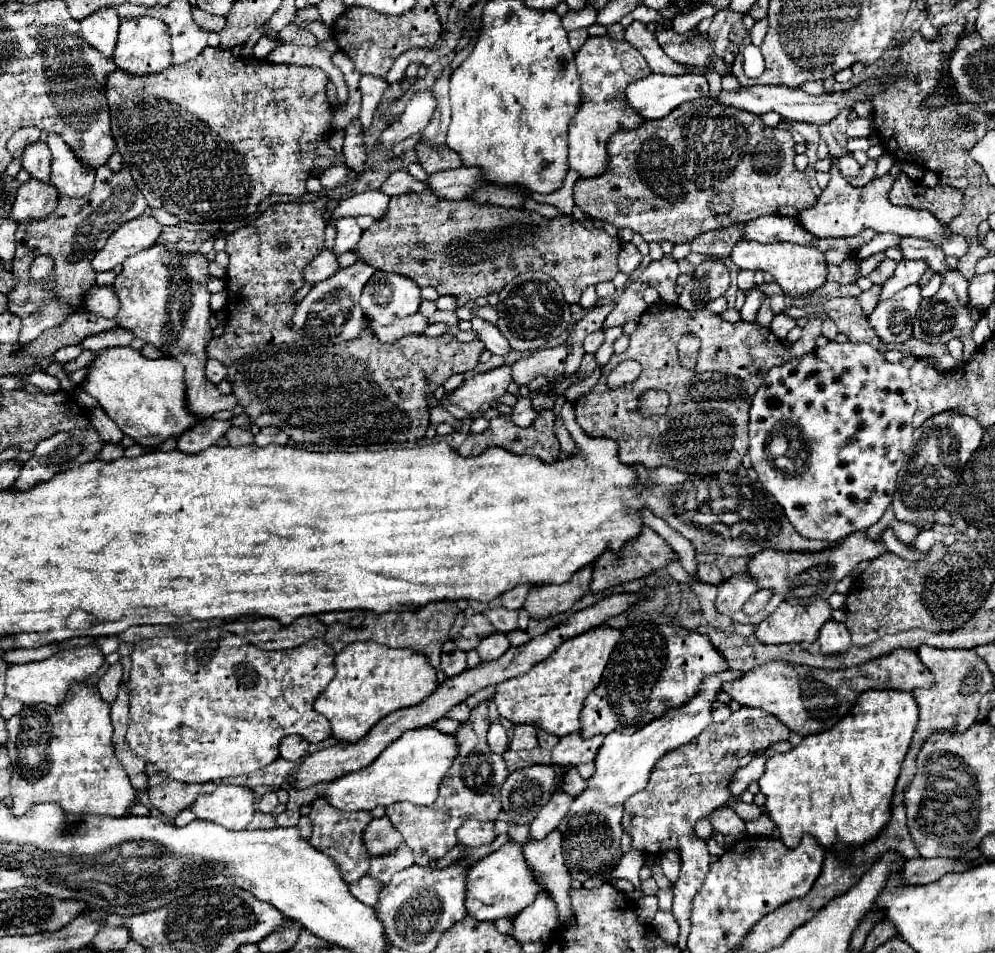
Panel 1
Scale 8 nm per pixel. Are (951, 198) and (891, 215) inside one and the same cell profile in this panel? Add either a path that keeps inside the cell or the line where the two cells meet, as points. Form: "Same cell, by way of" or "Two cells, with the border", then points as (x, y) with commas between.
Two cells, with the border (894, 181), (892, 189), (888, 193), (892, 205), (929, 211), (936, 217), (937, 222), (950, 226)

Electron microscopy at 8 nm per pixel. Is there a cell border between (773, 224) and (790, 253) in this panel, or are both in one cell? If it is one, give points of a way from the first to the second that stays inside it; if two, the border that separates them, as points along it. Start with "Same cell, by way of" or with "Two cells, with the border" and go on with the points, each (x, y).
Two cells, with the border (742, 241), (758, 242), (763, 244), (772, 244), (777, 242), (792, 242), (800, 245), (814, 245)

